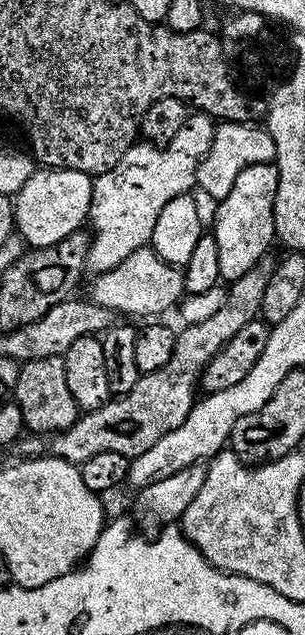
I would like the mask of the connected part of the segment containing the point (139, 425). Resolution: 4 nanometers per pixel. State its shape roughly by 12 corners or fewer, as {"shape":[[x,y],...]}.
{"shape":[[272,268],[231,280],[211,317],[179,328],[162,369],[50,439],[77,465],[135,457],[182,425],[200,375],[259,316]]}

